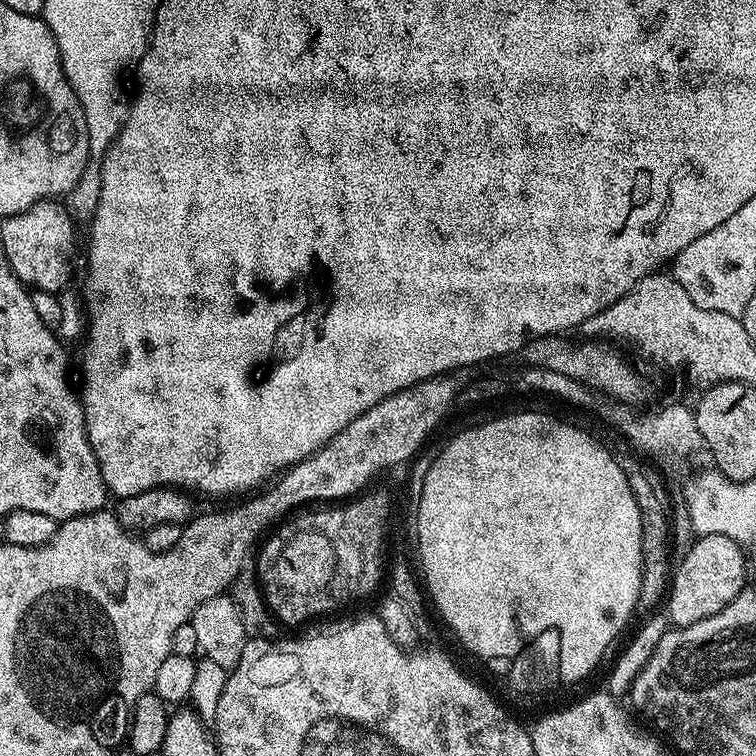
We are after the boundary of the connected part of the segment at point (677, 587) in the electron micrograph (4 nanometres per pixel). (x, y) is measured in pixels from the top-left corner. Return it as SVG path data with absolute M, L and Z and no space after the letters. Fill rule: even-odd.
M722 534L701 536L693 541L692 549L681 560L679 557L678 563L675 565L666 597L666 615L669 621L678 628L685 628L694 622L702 622L702 618L706 618L710 614L718 614L718 610L722 610L730 602L734 602L734 598L746 586L746 581L749 579L749 577L747 578L748 564L744 561L743 550L740 549L743 548L741 541L731 540Z

